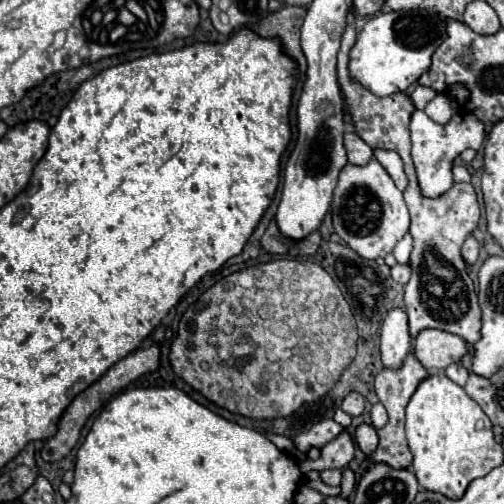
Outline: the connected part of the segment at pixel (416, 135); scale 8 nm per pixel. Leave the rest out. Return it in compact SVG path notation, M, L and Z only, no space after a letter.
M415 111L411 115L411 157L415 163L419 187L423 195L427 197L439 197L445 193L455 181L453 181L453 161L467 149L475 147L479 149L485 141L485 127L483 121L477 119L471 113L457 113L451 117L447 125L439 125L433 119L429 119L423 111Z

